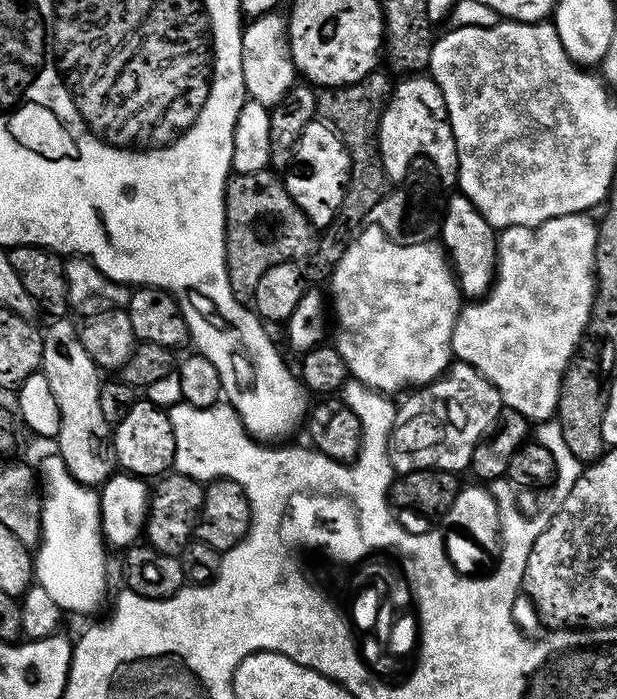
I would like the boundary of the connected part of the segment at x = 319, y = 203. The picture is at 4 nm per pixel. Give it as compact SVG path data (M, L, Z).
M323 119L311 120L306 130L302 130L300 139L296 141L294 163L287 173L289 176L285 175L283 181L290 198L300 207L313 229L327 229L338 214L342 206L344 189L348 186L348 173L351 170L352 158L348 154L348 149L344 147L344 141L336 135L336 129Z

